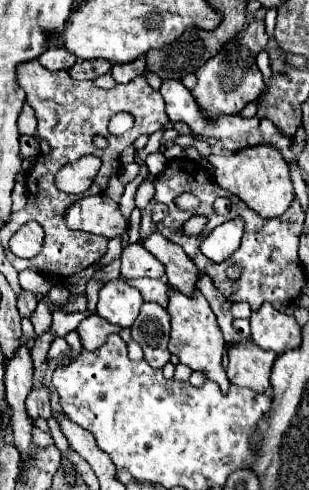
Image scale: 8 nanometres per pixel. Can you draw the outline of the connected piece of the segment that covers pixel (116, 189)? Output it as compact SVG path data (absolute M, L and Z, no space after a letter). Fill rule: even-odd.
M111 175L109 185L107 185L107 189L105 189L105 195L107 195L109 199L113 199L113 201L119 201L121 195L123 195L123 189L125 189L125 185L119 181L119 175Z

